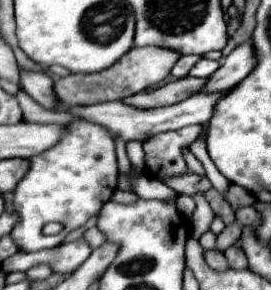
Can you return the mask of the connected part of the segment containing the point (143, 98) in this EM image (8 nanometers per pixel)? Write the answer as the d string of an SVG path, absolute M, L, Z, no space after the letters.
M181 78L169 84L163 84L157 90L151 92L139 92L133 94L129 98L123 98L121 102L127 102L129 106L135 108L159 108L159 106L171 106L171 104L179 104L183 100L187 100L187 96L193 96L201 90L205 78Z

